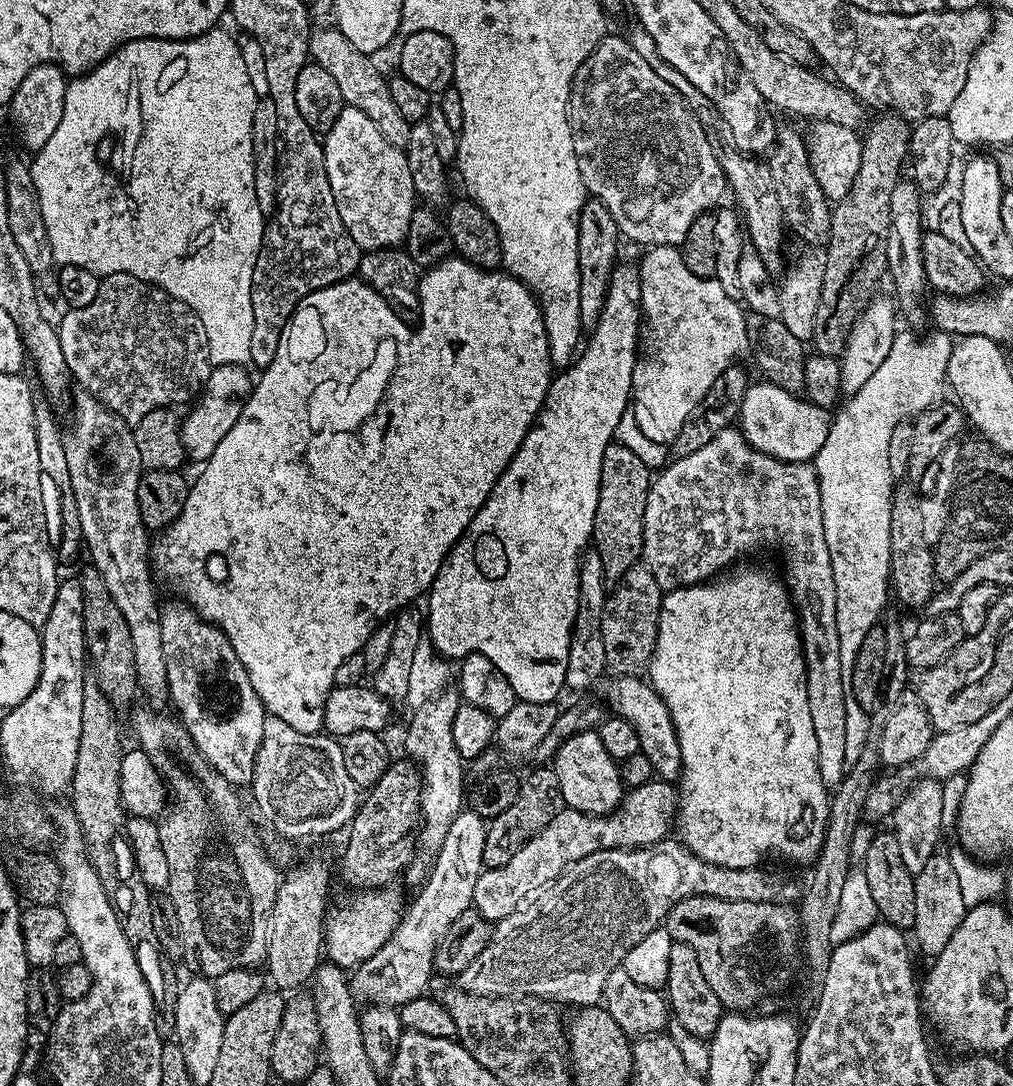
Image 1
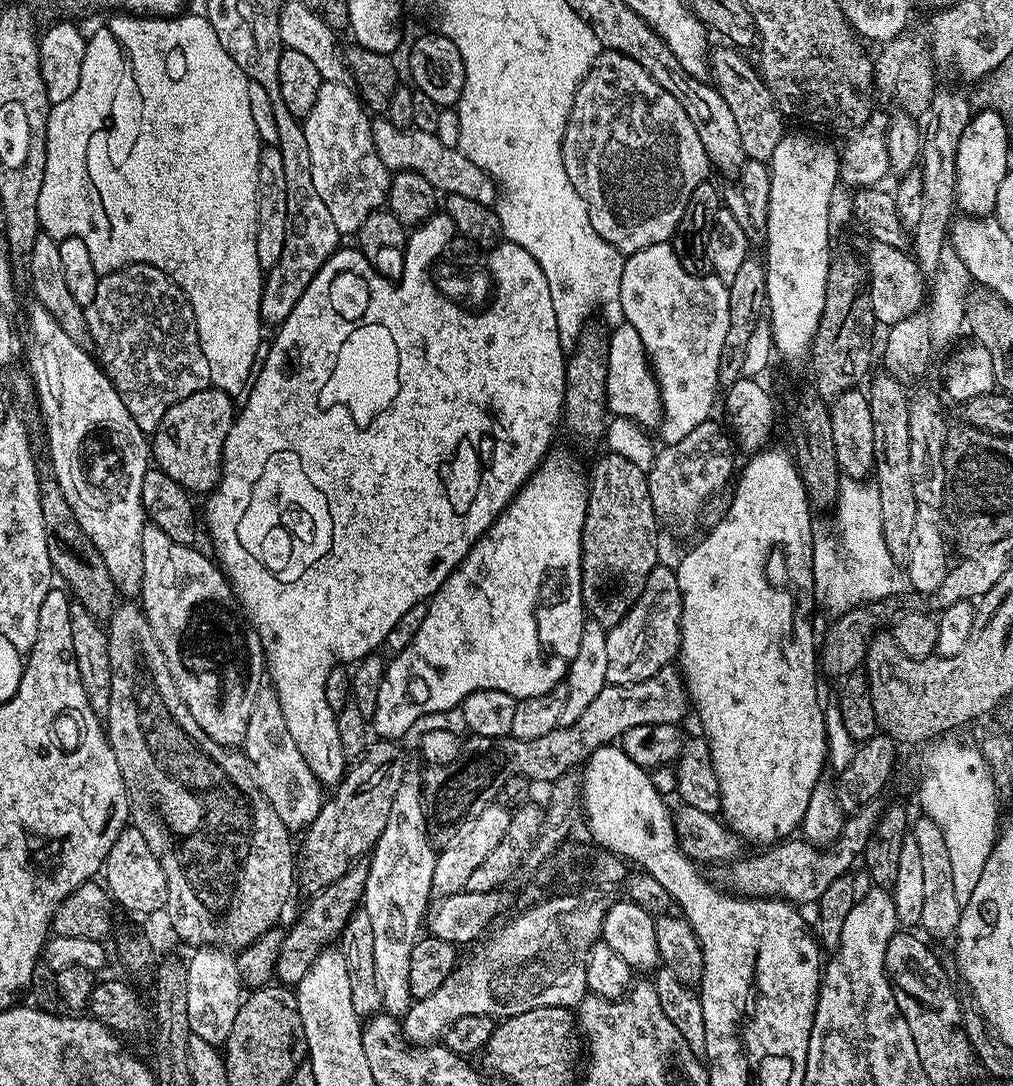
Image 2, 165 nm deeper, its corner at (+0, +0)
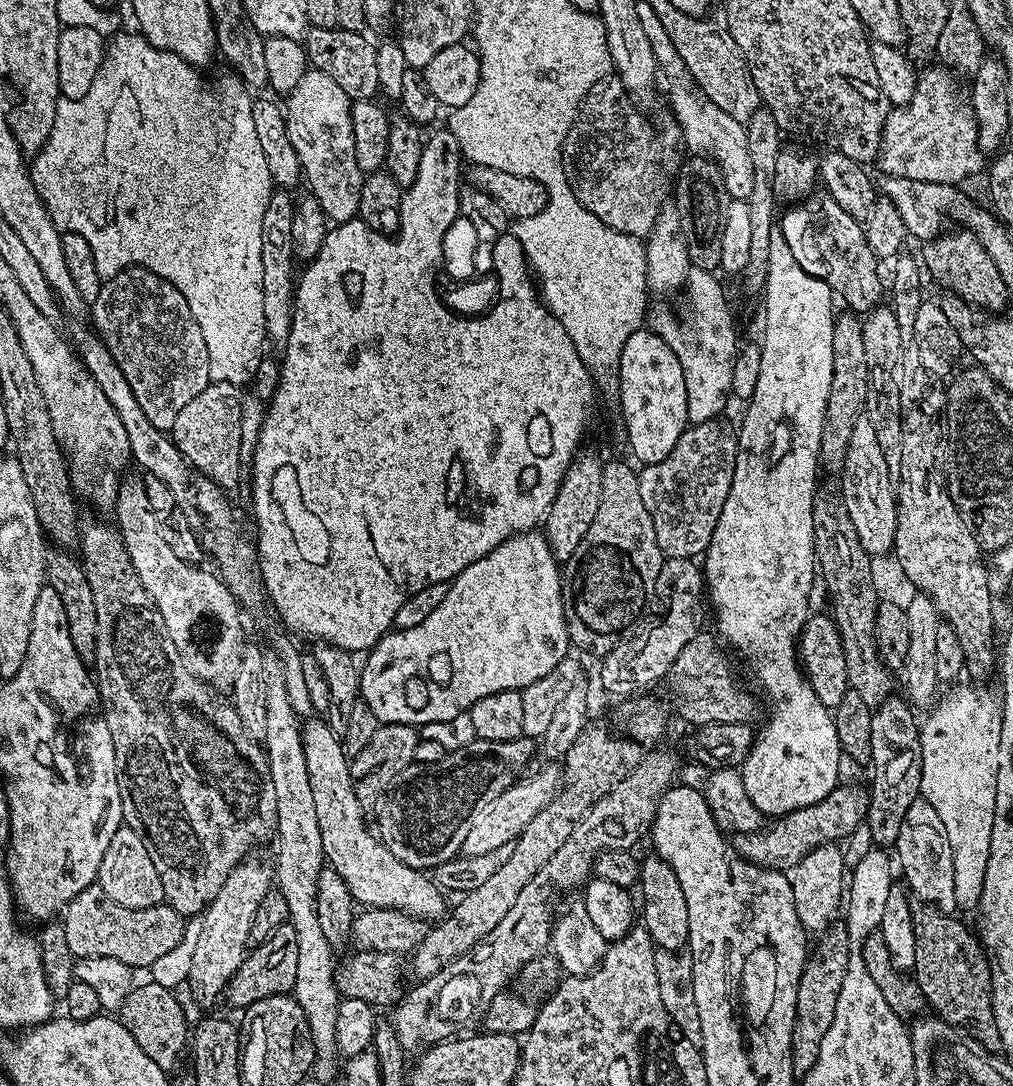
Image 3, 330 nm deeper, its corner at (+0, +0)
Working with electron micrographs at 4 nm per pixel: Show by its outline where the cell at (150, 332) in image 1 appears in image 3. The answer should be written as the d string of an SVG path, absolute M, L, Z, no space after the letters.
M128 268L124 272L113 276L111 280L101 283L100 293L91 305L90 312L93 317L96 315L97 322L104 327L105 333L103 332L103 335L106 337L107 343L114 349L119 363L126 369L127 375L134 381L135 387L139 389L142 396L142 391L144 391L145 397L143 396L143 399L148 404L149 402L152 403L158 411L174 414L178 410L182 410L182 406L186 406L186 402L194 402L194 398L198 398L198 394L202 394L202 390L206 390L206 386L210 382L210 358L206 350L206 338L202 338L202 326L198 326L194 314L190 314L190 306L186 306L186 298L182 298L182 294L173 284L166 282L161 276L156 276L152 272L146 271L144 268Z

